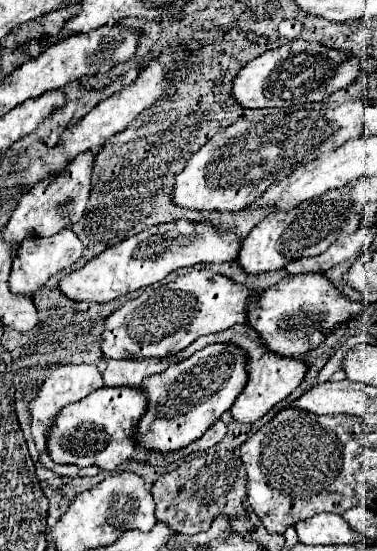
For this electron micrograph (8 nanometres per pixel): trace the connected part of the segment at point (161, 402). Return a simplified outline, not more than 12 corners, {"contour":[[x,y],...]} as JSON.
{"contour":[[212,343],[142,381],[146,449],[186,447],[248,381],[248,357]]}

